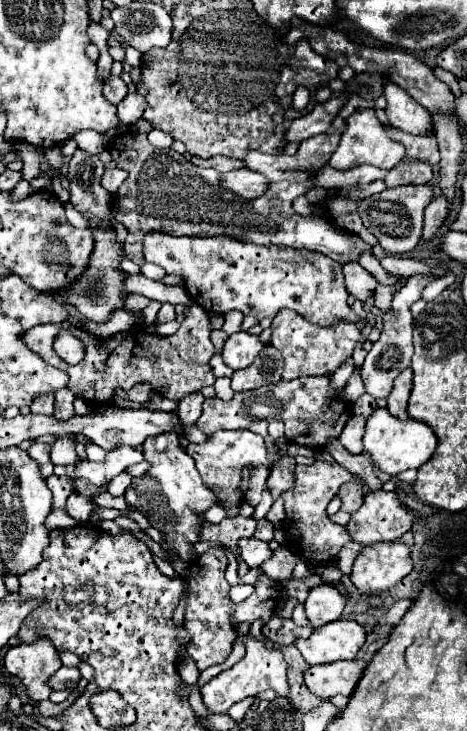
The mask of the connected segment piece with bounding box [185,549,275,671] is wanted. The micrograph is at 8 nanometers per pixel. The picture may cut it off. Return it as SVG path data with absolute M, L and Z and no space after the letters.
M207 549L197 561L189 565L185 629L191 633L191 643L187 645L187 653L191 655L191 659L195 659L199 671L207 669L209 665L223 663L229 657L233 641L237 637L237 623L253 623L261 619L265 625L275 615L275 599L271 597L271 593L269 595L265 593L265 589L275 587L273 579L261 575L253 585L255 593L241 603L233 603L229 599L229 583L225 579L225 569L227 569L227 555L223 549Z

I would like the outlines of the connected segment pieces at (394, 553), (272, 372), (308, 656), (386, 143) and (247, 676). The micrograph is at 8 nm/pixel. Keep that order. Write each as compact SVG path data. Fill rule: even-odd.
M371 543L355 557L351 581L363 595L379 595L413 571L411 549L403 543Z
M267 345L265 351L257 355L251 367L245 367L233 373L231 389L237 393L237 391L251 391L267 383L277 383L281 381L281 373L283 373L281 353L275 351L275 347Z
M337 619L319 627L307 639L297 639L295 647L309 665L325 665L343 659L355 659L365 643L365 629L349 619Z
M363 109L355 115L351 115L347 119L347 129L341 137L339 149L333 153L333 157L329 159L329 165L337 171L347 171L353 167L359 167L363 163L367 165L375 165L379 169L393 169L399 165L399 161L405 157L405 147L399 141L389 139L385 127L381 125L381 121L377 119L373 109Z
M249 639L247 641L247 655L233 665L231 669L219 673L217 677L213 677L209 683L205 683L201 687L201 695L203 695L203 703L211 713L227 713L231 705L247 699L247 697L255 697L265 689L275 689L281 697L289 697L289 683L287 683L287 663L283 659L283 655L277 649L269 649L267 641L255 641Z

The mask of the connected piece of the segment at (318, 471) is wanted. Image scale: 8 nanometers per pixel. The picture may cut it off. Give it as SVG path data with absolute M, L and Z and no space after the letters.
M317 461L315 465L297 465L293 489L281 493L283 507L285 507L283 529L289 535L289 539L295 543L295 547L301 551L301 555L313 565L335 561L341 547L347 541L351 541L345 527L327 519L329 501L337 495L339 487L351 479L353 479L353 475L349 471L345 471L339 463L329 465L325 461Z

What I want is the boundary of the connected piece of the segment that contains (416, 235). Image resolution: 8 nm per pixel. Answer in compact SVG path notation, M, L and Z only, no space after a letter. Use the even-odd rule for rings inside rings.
M403 185L403 187L395 187L395 189L385 189L379 195L371 195L365 197L359 203L359 215L363 225L377 237L379 245L393 255L403 255L403 253L411 253L419 239L421 239L421 231L423 231L423 211L425 207L433 201L433 191L431 185Z

